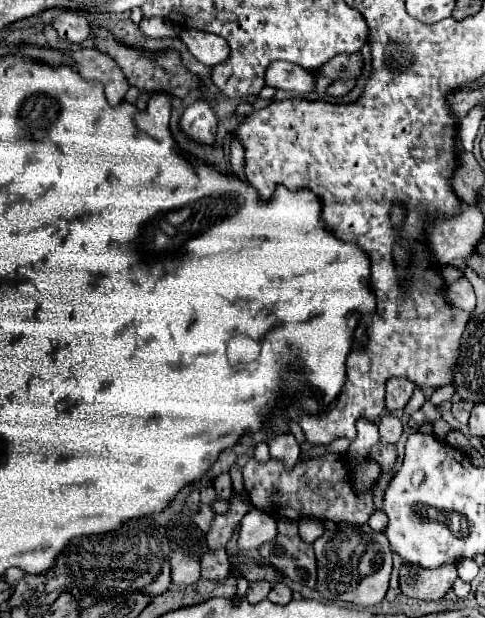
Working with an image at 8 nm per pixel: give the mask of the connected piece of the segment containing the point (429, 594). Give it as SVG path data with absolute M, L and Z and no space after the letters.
M403 563L399 569L399 585L403 595L437 601L441 599L457 579L455 563L441 565L439 569L423 569L421 565Z

